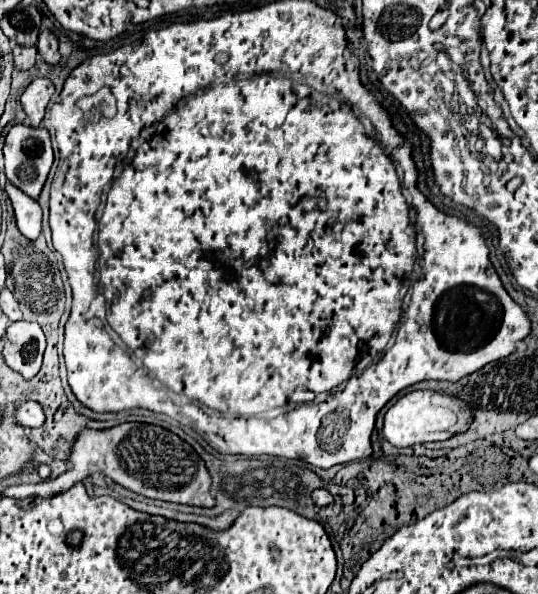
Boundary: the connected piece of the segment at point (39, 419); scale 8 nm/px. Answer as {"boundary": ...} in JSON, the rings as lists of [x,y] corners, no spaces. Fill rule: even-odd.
{"boundary":[[[25,402],[21,404],[21,408],[17,410],[17,422],[21,422],[21,426],[25,428],[35,428],[35,426],[43,426],[45,424],[45,410],[39,402]]]}

